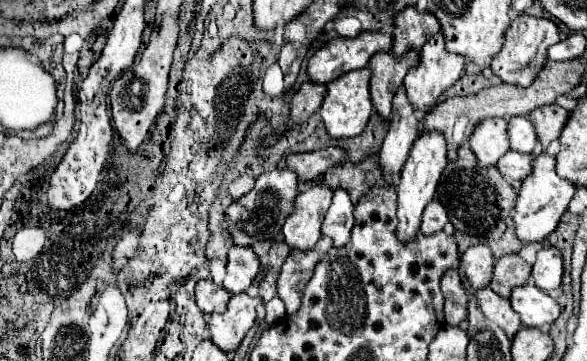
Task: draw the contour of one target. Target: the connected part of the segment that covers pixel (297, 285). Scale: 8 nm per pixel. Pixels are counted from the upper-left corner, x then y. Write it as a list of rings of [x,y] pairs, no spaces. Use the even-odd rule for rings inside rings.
[[[322,236],[312,252],[290,252],[286,258],[280,278],[278,278],[278,296],[286,306],[286,314],[294,316],[300,308],[304,288],[314,274],[316,264],[326,256],[328,248],[332,248],[332,240]]]

